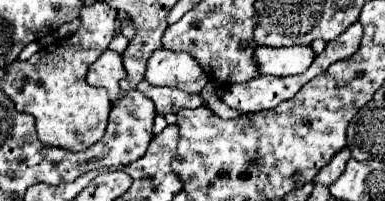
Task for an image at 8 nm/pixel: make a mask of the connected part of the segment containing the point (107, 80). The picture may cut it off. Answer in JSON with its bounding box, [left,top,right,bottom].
[87,50,125,102]

